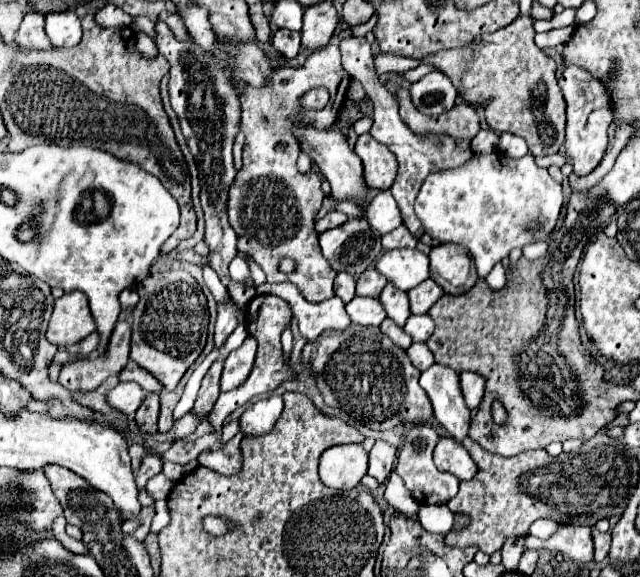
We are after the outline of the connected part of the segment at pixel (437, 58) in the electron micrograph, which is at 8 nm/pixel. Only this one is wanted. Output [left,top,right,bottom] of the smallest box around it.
[422,16,566,156]

